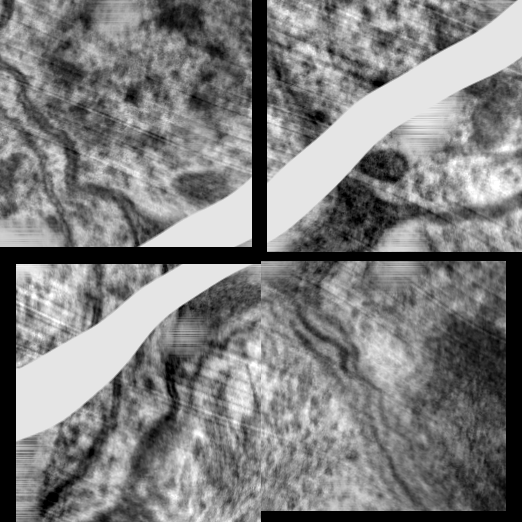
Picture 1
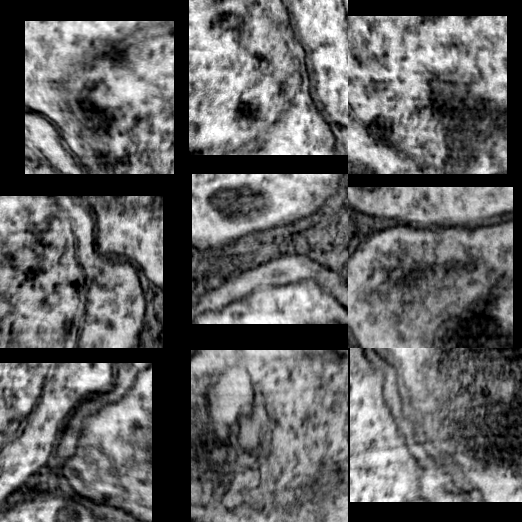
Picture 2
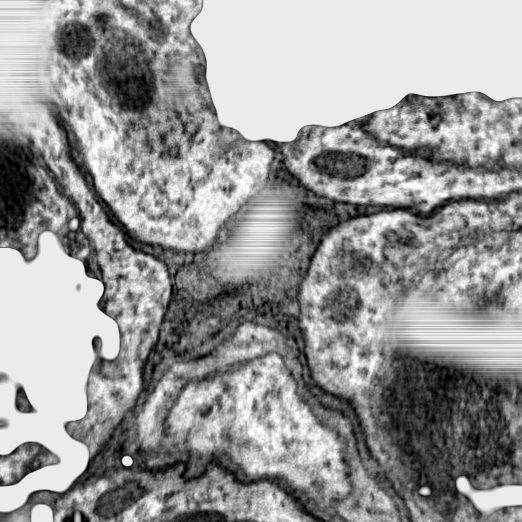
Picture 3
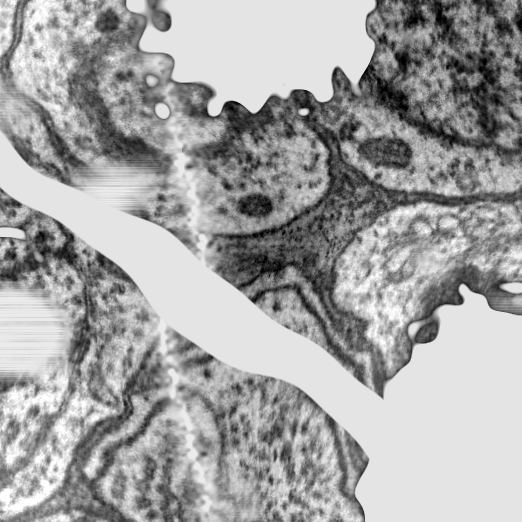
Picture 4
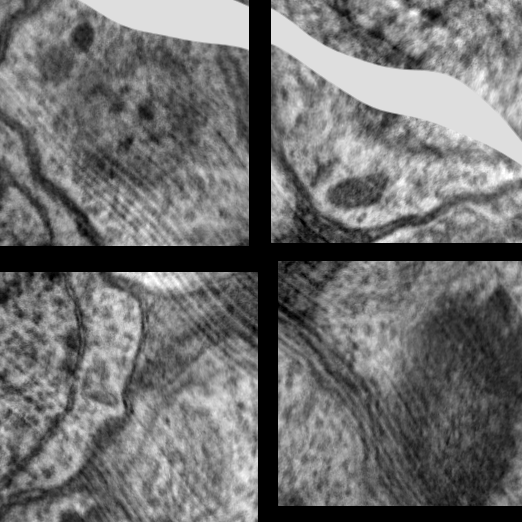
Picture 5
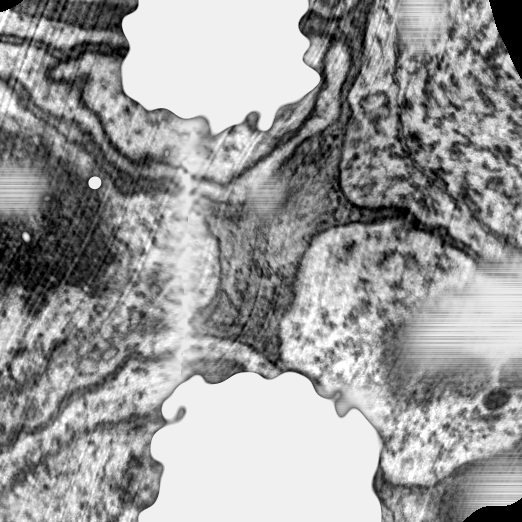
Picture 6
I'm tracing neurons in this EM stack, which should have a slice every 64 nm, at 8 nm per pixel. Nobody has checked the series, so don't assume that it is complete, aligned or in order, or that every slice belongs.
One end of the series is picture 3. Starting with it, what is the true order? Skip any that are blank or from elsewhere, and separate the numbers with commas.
3, 6, 5, 4, 1, 2

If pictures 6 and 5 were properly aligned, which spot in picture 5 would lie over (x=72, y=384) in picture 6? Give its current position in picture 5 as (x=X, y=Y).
(x=480, y=204)

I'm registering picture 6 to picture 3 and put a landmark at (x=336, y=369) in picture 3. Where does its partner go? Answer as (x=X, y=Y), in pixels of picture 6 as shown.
(x=164, y=203)

